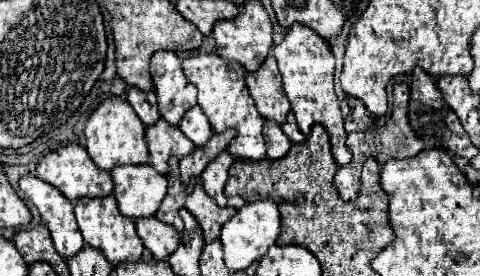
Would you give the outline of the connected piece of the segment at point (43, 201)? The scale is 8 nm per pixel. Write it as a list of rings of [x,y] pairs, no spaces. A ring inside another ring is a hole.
[[[31,175],[23,177],[19,181],[19,187],[23,195],[39,209],[43,223],[51,231],[51,239],[55,243],[57,253],[63,259],[77,255],[85,243],[73,215],[73,203],[67,197],[63,197],[59,189]]]

